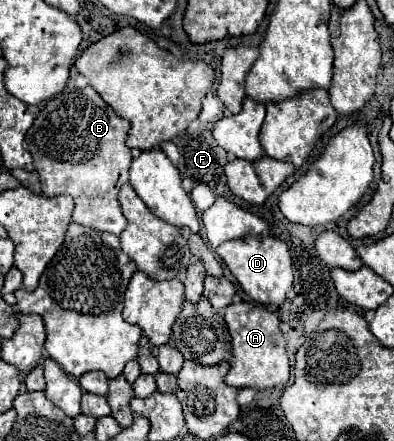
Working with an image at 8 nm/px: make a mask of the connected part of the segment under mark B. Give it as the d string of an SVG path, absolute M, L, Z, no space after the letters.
M90 85L76 91L62 91L36 115L26 133L26 149L34 159L34 169L40 173L42 193L46 197L64 193L74 197L74 223L114 235L124 231L126 217L116 195L128 183L132 163L130 149L126 147L128 129L130 123L118 117Z

